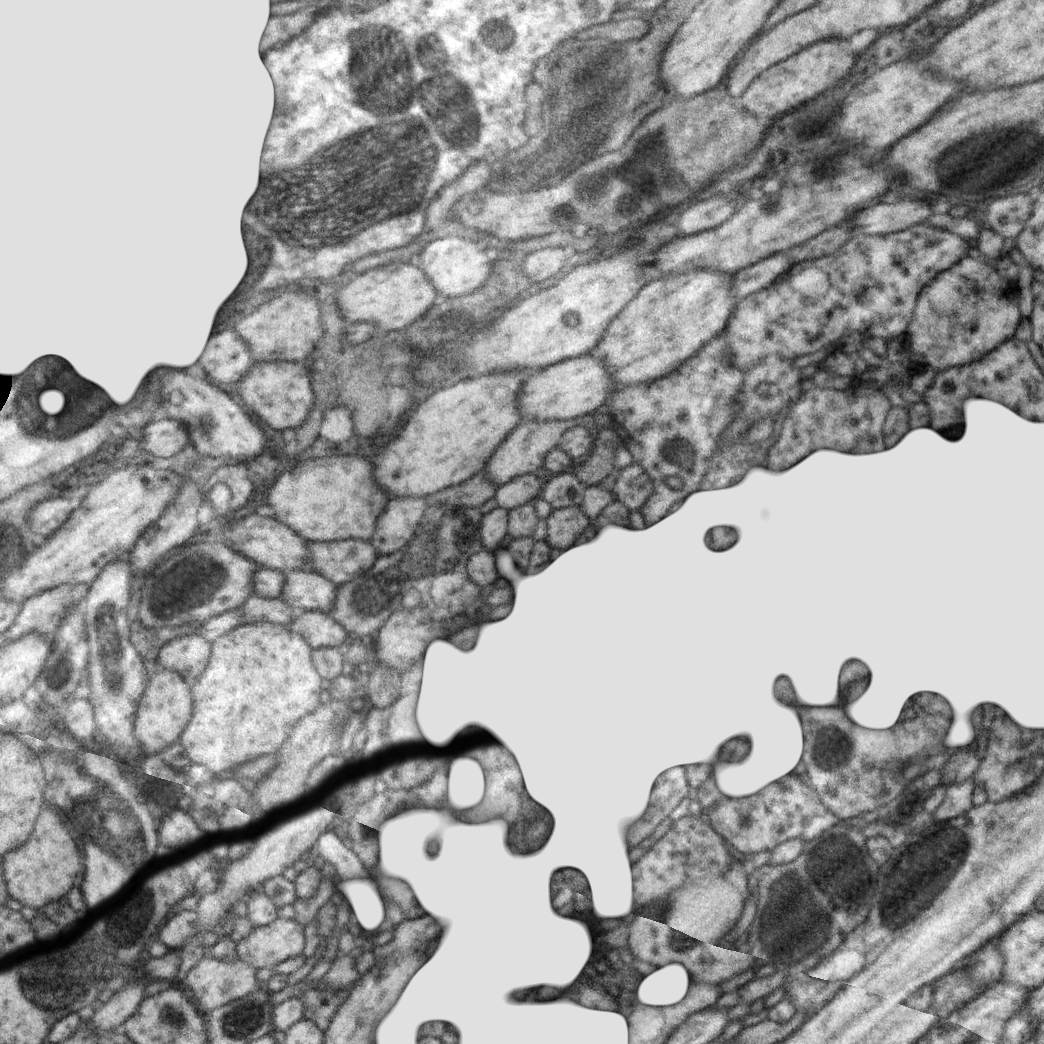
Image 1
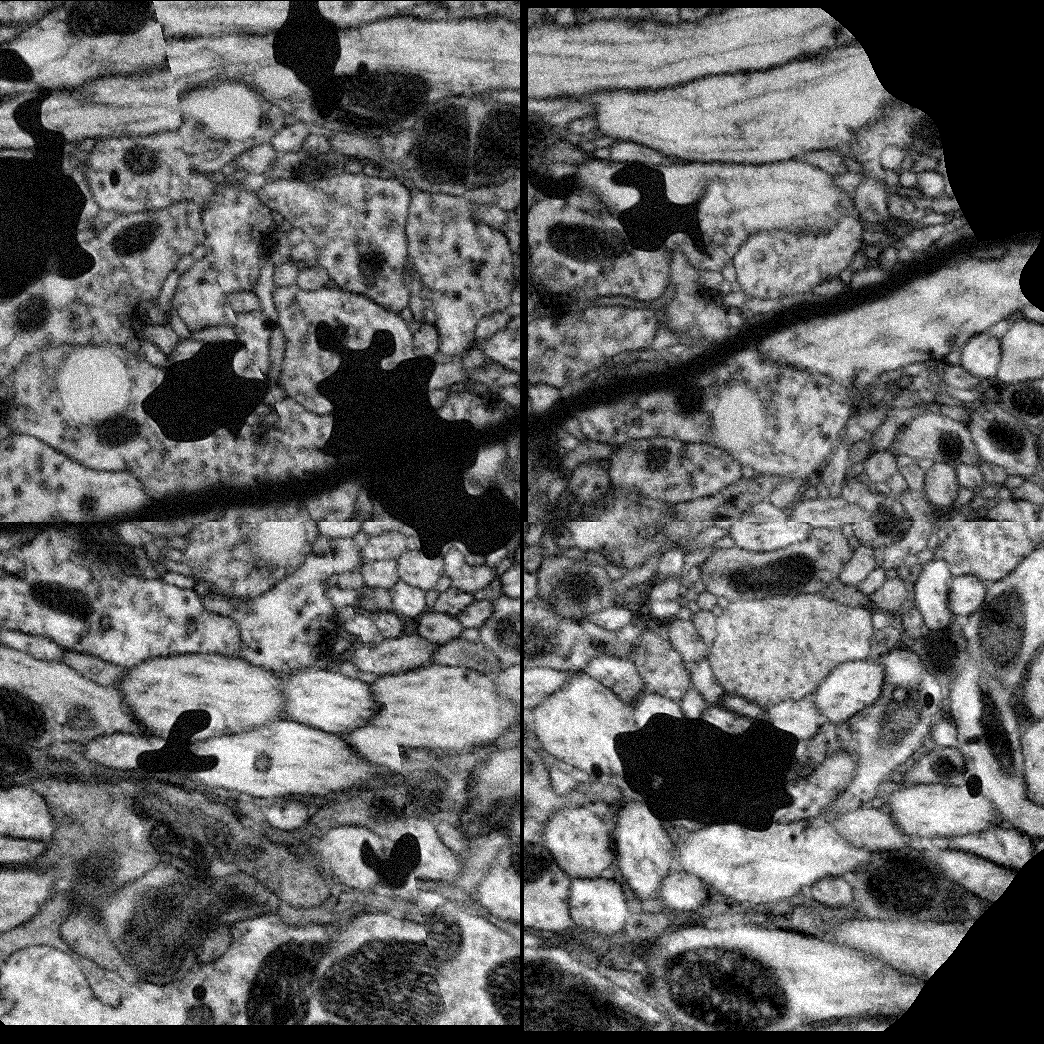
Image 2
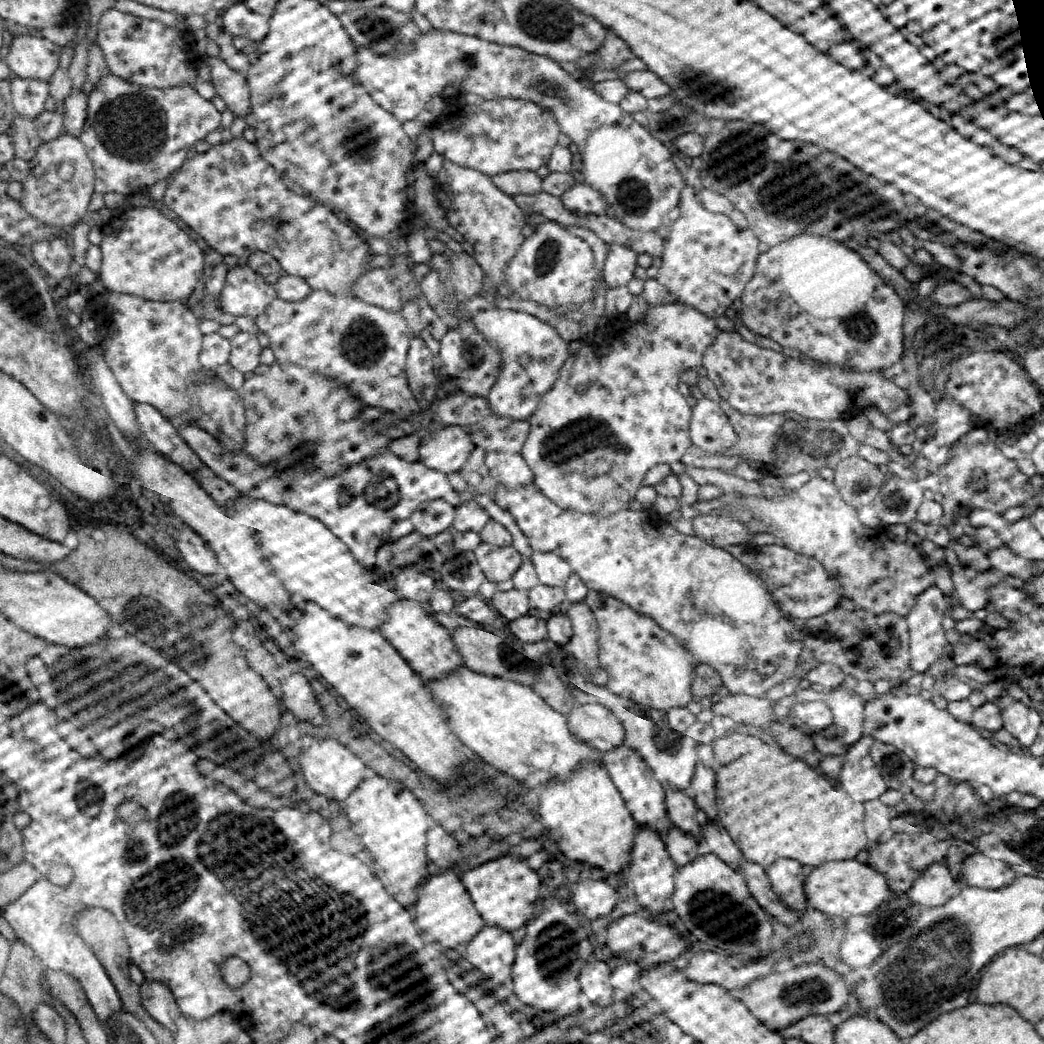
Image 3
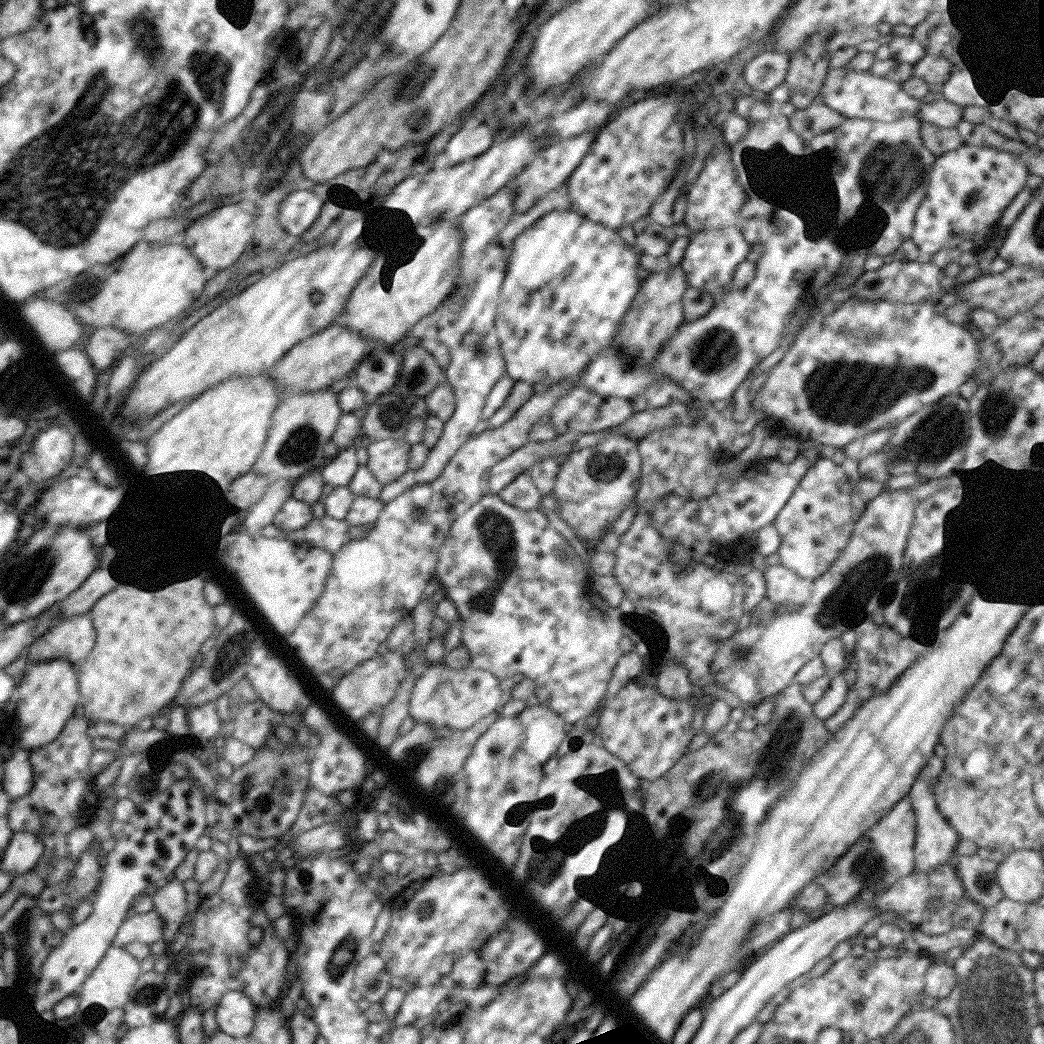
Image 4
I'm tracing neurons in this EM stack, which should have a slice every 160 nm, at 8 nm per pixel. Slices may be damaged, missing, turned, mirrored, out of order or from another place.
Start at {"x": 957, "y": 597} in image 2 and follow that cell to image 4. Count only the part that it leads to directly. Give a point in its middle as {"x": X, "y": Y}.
{"x": 24, "y": 853}

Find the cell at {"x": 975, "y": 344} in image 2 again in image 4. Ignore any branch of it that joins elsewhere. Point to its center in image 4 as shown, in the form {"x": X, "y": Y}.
{"x": 238, "y": 1016}

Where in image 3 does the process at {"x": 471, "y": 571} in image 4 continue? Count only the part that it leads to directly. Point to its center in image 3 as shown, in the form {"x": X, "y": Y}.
{"x": 613, "y": 412}

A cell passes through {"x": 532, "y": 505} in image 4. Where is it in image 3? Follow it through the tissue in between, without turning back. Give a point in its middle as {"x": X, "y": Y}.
{"x": 496, "y": 433}

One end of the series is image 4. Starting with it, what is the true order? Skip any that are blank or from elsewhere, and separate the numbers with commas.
4, 3, 1, 2

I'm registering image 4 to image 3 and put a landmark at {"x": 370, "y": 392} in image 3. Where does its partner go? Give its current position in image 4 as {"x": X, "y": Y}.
{"x": 582, "y": 357}

